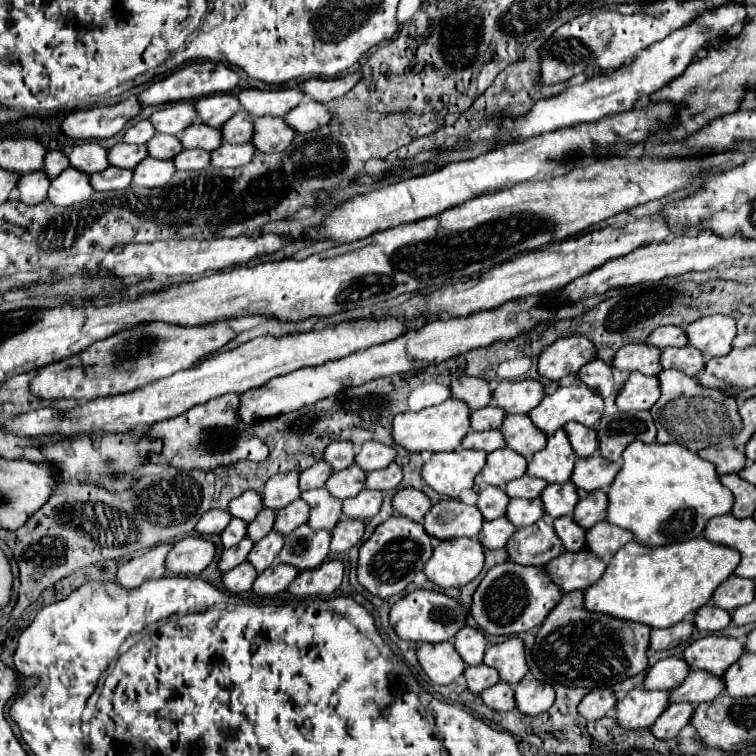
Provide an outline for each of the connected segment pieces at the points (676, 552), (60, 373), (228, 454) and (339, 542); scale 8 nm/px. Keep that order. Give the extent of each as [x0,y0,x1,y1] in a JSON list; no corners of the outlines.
[[584,538,740,628],[30,322,234,402],[148,394,268,470],[330,518,366,552]]

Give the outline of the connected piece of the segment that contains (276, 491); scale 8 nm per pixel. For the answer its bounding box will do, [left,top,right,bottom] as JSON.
[262,470,300,510]

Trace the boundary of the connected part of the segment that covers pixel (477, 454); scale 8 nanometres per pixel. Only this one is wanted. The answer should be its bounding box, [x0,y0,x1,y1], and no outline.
[422,450,486,498]

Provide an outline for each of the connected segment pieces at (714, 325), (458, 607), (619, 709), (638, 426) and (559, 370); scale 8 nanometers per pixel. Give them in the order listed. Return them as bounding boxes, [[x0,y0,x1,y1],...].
[[686,314,736,356],[390,590,470,642],[616,688,668,728],[596,410,656,462],[538,336,596,380]]

